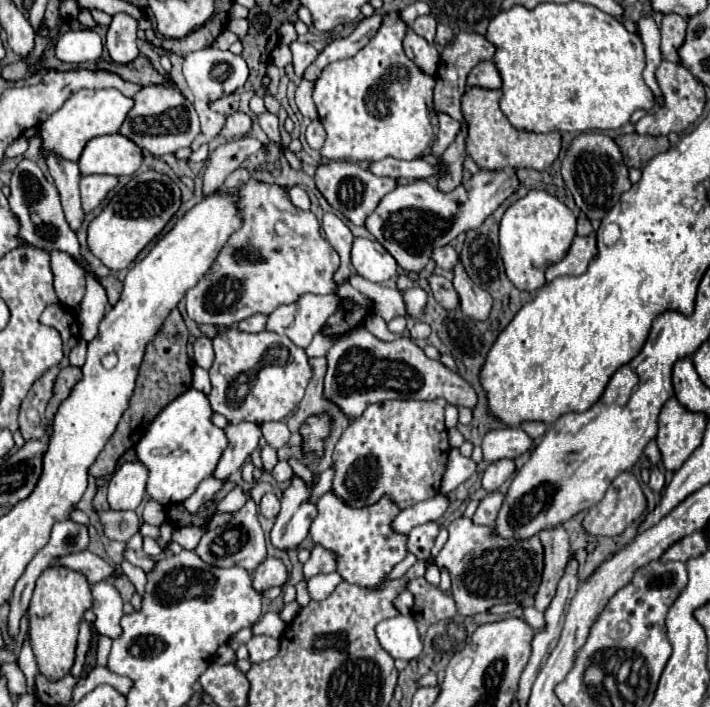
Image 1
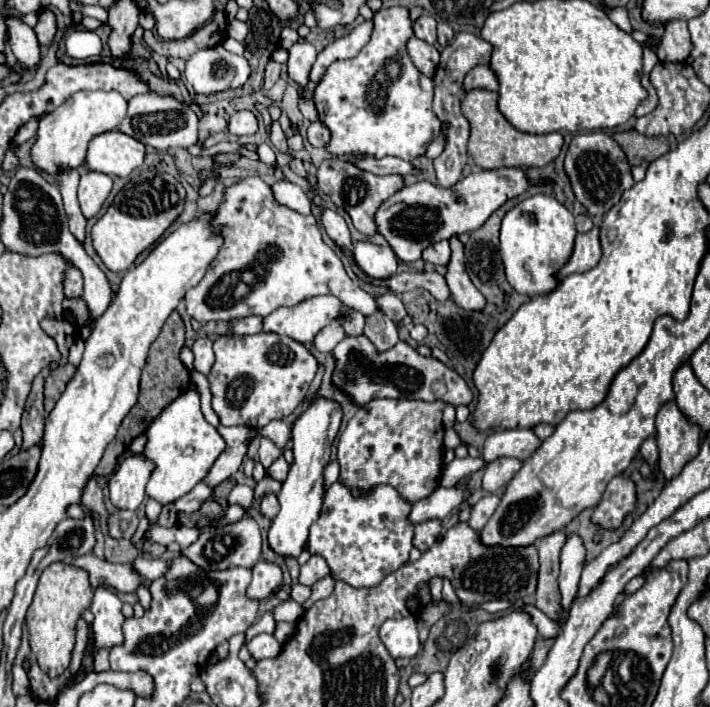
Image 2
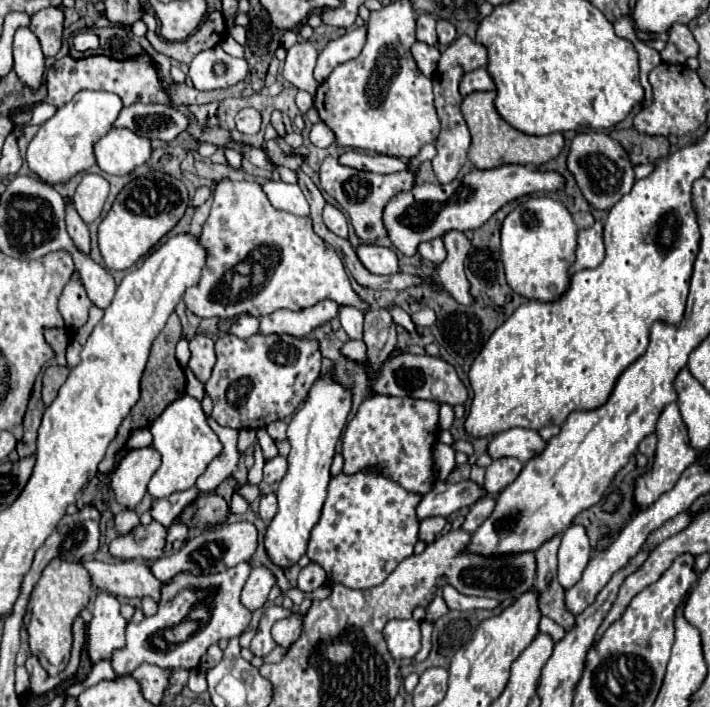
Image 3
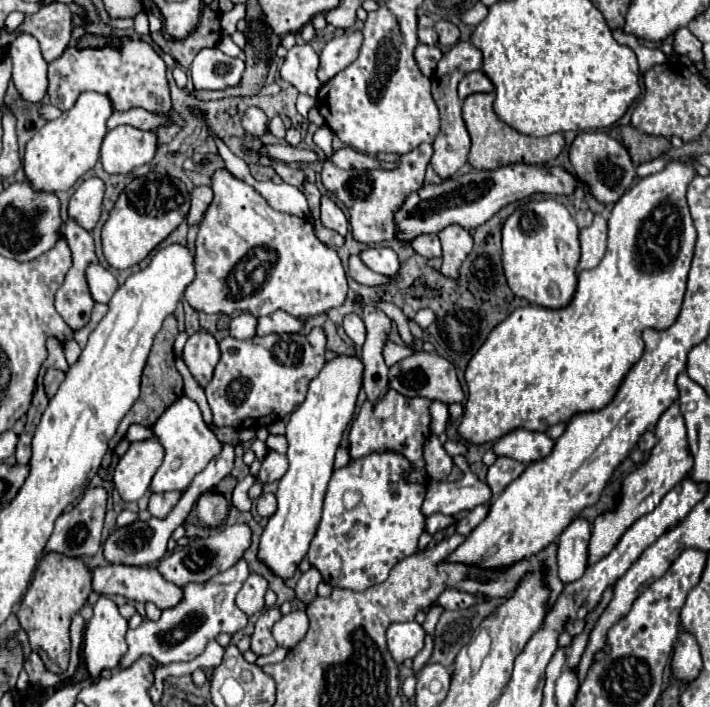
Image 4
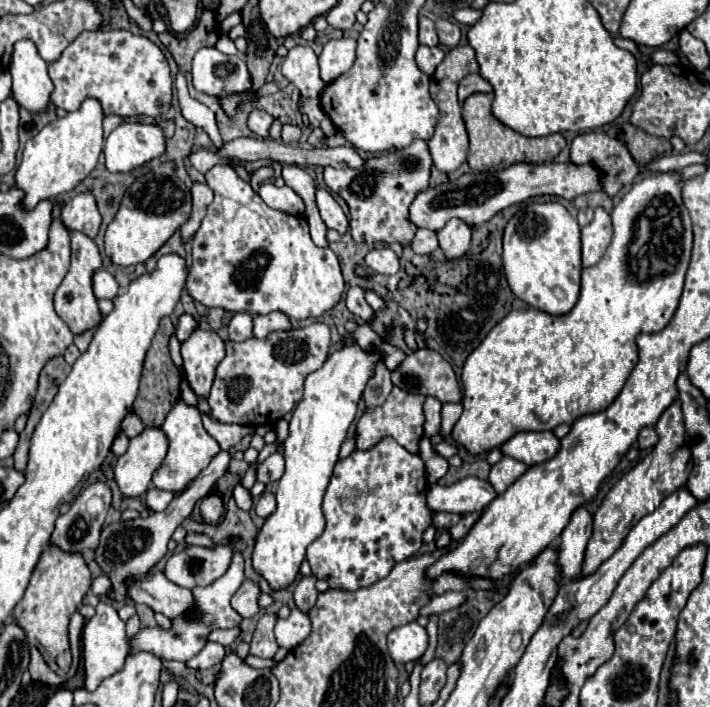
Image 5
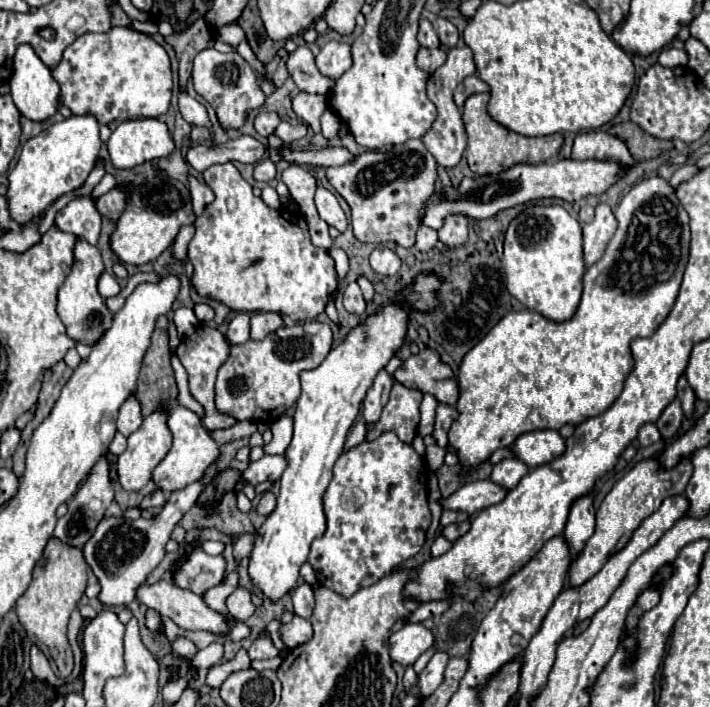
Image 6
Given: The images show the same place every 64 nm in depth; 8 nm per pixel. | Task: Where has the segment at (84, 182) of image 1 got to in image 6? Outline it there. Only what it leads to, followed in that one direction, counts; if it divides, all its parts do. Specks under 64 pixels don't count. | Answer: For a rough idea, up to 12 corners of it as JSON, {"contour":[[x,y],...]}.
{"contour":[[90,196],[54,218],[58,230],[98,244],[102,218]]}

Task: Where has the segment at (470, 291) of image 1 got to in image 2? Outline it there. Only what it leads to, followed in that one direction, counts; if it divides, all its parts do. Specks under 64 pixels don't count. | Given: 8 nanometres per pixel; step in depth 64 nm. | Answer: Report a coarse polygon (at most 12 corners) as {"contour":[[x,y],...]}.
{"contour":[[450,240],[446,266],[450,298],[464,310],[482,310],[486,300],[464,268],[464,244]]}

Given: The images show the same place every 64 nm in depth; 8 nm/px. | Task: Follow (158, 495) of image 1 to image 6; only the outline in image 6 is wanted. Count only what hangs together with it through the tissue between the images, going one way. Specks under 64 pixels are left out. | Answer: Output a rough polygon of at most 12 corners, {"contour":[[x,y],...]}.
{"contour":[[178,406],[168,428],[174,444],[154,468],[160,490],[204,476],[218,446],[200,416]]}

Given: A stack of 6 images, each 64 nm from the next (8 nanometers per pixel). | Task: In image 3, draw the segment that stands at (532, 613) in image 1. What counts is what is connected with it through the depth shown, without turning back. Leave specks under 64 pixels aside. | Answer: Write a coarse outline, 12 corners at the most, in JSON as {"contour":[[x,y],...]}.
{"contour":[[542,616],[540,630],[556,642],[564,636],[562,626]]}

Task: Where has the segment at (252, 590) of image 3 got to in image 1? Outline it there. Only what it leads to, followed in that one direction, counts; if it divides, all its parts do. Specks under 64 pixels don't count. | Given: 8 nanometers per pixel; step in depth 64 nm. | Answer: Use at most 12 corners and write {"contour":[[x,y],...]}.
{"contour":[[266,558],[252,574],[258,594],[286,582],[286,566]]}

